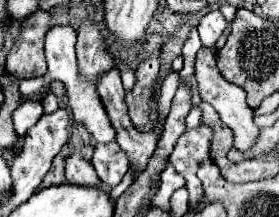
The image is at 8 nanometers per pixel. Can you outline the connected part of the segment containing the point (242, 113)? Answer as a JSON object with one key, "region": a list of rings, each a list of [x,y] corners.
{"region":[[[202,46],[196,54],[196,62],[194,62],[194,74],[196,74],[196,82],[198,82],[198,90],[200,90],[200,96],[204,102],[208,102],[222,118],[222,122],[234,132],[234,146],[240,148],[240,150],[248,150],[256,136],[258,136],[258,128],[252,120],[252,108],[246,104],[246,92],[236,86],[236,84],[230,84],[222,78],[222,74],[218,72],[216,68],[216,48],[206,48]]]}

